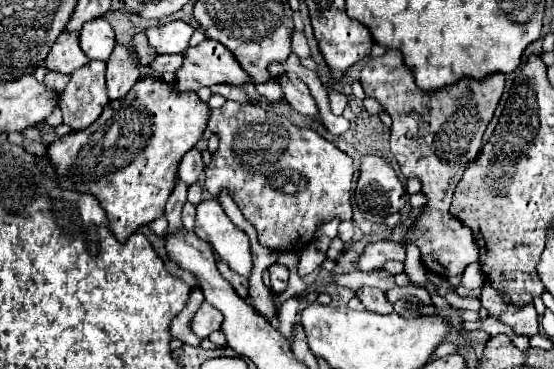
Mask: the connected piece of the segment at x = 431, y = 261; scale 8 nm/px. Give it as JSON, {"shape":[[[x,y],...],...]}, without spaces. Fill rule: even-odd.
{"shape":[[[387,49],[387,53],[381,57],[369,57],[367,65],[361,71],[359,81],[365,89],[365,95],[377,99],[383,105],[383,109],[391,115],[391,119],[393,119],[391,153],[397,159],[399,169],[407,179],[417,177],[421,181],[421,185],[423,185],[421,191],[427,197],[427,205],[425,205],[425,211],[423,211],[419,223],[417,223],[417,229],[409,231],[405,241],[415,243],[421,249],[421,261],[427,265],[429,271],[433,271],[441,277],[461,275],[469,263],[479,261],[479,247],[475,245],[471,229],[467,229],[463,223],[459,223],[455,217],[451,217],[449,207],[451,207],[453,191],[455,191],[457,183],[461,181],[463,171],[477,157],[477,153],[481,149],[481,137],[493,117],[493,111],[495,111],[495,107],[501,99],[503,87],[505,87],[503,73],[489,73],[483,79],[461,77],[457,83],[445,85],[441,89],[423,91],[415,85],[413,71],[411,71],[411,67],[405,65],[403,55],[397,49]]]}

